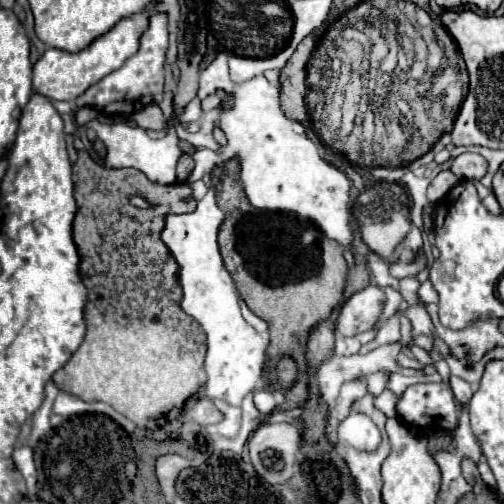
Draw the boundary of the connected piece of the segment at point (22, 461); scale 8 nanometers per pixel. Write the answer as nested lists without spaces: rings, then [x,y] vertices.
[[[25,445],[25,447],[21,447],[21,449],[15,449],[15,453],[13,453],[13,463],[17,465],[19,473],[21,473],[23,479],[27,481],[27,495],[29,495],[29,499],[37,499],[37,489],[35,489],[37,471],[35,471],[31,447]]]

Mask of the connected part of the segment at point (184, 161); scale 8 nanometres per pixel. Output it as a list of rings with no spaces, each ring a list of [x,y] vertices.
[[[183,153],[183,155],[179,157],[179,179],[185,181],[191,171],[193,171],[193,157],[187,155],[187,153]]]

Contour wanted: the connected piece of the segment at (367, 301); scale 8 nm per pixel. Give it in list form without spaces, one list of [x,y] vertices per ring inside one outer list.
[[[367,285],[365,289],[353,293],[339,311],[337,331],[345,337],[353,337],[367,329],[373,329],[381,317],[385,305],[385,293],[377,285]]]

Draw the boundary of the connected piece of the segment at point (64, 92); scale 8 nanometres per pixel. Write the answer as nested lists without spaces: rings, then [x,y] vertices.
[[[149,7],[143,13],[125,17],[113,29],[97,37],[89,47],[77,53],[67,53],[61,49],[47,49],[45,55],[33,67],[33,91],[55,101],[71,101],[71,99],[75,101],[91,85],[101,81],[111,71],[119,69],[133,53],[137,53],[141,33],[145,33],[145,29],[149,27],[149,17],[151,17]]]

